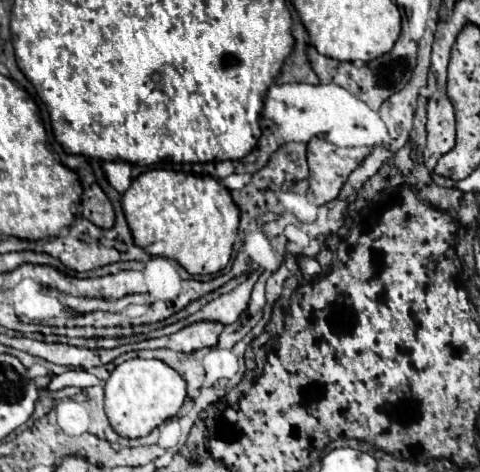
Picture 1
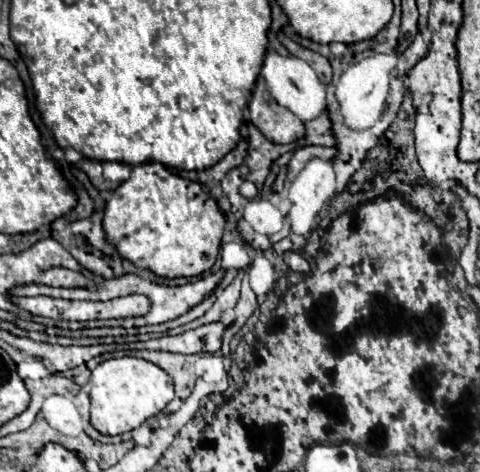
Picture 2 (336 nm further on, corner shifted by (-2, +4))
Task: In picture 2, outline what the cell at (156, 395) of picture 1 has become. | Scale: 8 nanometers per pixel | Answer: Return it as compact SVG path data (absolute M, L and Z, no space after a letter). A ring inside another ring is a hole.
M113 358L101 362L91 372L91 426L101 434L123 434L147 418L157 416L173 400L173 380L159 366L141 358Z

